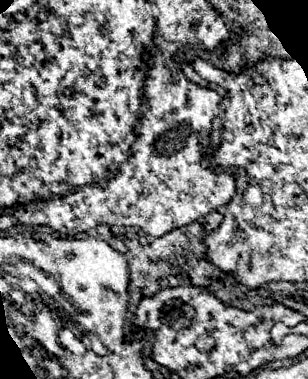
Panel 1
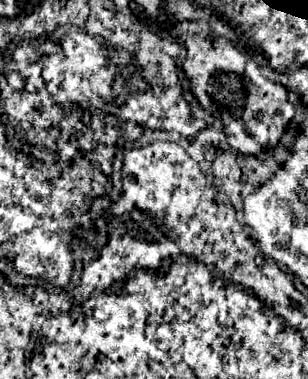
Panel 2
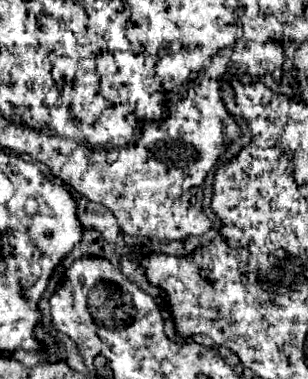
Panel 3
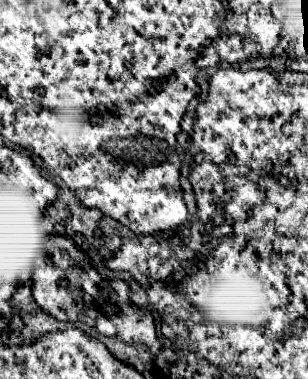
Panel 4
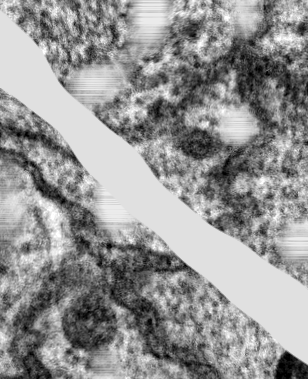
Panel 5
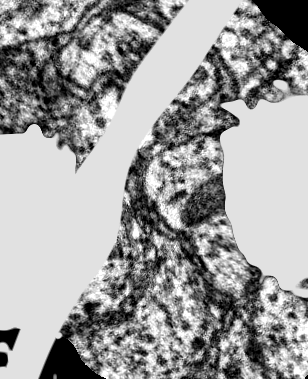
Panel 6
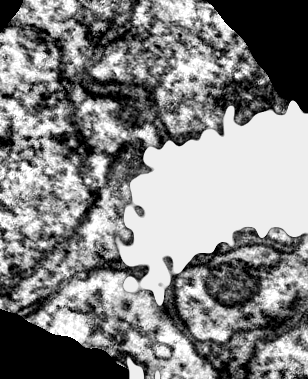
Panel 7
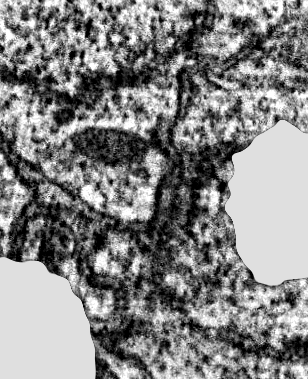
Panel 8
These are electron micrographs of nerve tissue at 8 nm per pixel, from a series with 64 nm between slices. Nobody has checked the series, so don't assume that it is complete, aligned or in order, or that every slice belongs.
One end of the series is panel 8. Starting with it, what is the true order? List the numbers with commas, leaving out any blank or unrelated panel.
8, 6, 4, 2, 7, 3, 5, 1

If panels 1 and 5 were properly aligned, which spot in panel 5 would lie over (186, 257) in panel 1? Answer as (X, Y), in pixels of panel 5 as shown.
(133, 278)

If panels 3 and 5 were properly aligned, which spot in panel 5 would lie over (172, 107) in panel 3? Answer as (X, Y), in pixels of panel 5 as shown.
(189, 91)

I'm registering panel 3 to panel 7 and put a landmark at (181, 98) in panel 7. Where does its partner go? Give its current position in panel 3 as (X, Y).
(247, 168)

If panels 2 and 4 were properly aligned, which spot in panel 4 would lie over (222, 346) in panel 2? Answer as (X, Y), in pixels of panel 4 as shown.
(50, 54)

